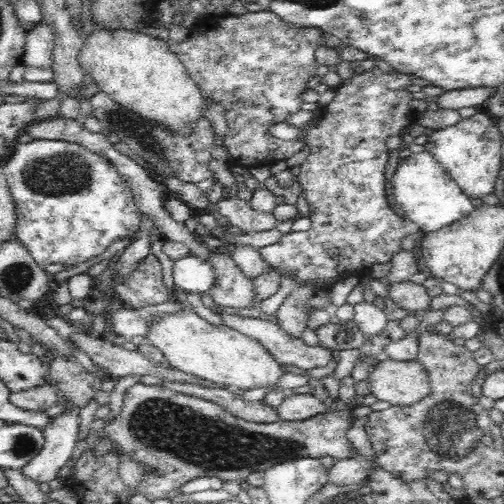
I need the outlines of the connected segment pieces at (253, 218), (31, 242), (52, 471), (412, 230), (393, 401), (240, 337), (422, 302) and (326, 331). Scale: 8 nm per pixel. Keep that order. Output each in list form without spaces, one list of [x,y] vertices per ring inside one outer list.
[[[224,188],[224,196],[216,204],[220,214],[227,217],[230,225],[238,226],[246,234],[272,230],[276,219],[272,213],[254,210],[250,201],[240,200],[237,196],[229,198]]]
[[[34,140],[28,144],[16,142],[4,159],[3,172],[18,213],[16,235],[19,243],[40,266],[62,264],[70,270],[100,256],[116,239],[132,237],[140,226],[141,212],[116,168],[106,157],[80,144],[64,140]]]
[[[70,402],[66,406],[66,411],[52,418],[52,424],[44,428],[44,448],[20,468],[38,484],[58,477],[58,471],[70,460],[78,441],[80,407]]]
[[[374,67],[370,71],[354,74],[334,88],[334,103],[337,107],[333,112],[321,114],[318,125],[306,132],[304,143],[310,149],[310,155],[299,166],[301,172],[298,181],[310,205],[311,227],[306,232],[285,233],[277,244],[260,249],[261,256],[268,266],[276,267],[282,276],[294,272],[298,284],[328,288],[338,282],[340,276],[356,272],[370,274],[370,268],[364,266],[388,262],[402,248],[403,238],[421,234],[416,224],[408,217],[399,216],[394,212],[388,204],[386,192],[386,164],[391,153],[386,147],[386,140],[390,136],[400,136],[406,126],[416,123],[416,113],[410,107],[410,101],[413,100],[412,91],[406,87],[412,84],[414,79],[414,75],[406,75],[396,70],[388,74]]]
[[[386,356],[381,363],[374,365],[371,373],[367,376],[370,383],[371,394],[377,400],[386,400],[391,406],[414,406],[431,392],[431,383],[428,371],[418,362],[413,361],[394,361]]]
[[[178,309],[172,313],[158,313],[148,324],[145,342],[160,350],[170,366],[228,387],[232,391],[249,391],[256,388],[274,389],[276,382],[286,374],[284,365],[272,358],[264,345],[226,325],[212,325],[199,317],[194,309]]]
[[[398,281],[387,286],[388,296],[401,308],[421,318],[426,313],[431,302],[430,296],[426,292],[424,285],[416,284],[412,281]]]
[[[354,320],[345,323],[328,322],[320,328],[314,328],[319,344],[337,353],[348,348],[359,348],[364,344],[364,335]]]

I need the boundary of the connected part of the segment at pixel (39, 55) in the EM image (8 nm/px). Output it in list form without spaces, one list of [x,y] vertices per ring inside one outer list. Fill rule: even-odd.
[[[46,19],[27,27],[24,55],[20,62],[26,67],[51,68],[52,54],[55,48],[55,33]]]

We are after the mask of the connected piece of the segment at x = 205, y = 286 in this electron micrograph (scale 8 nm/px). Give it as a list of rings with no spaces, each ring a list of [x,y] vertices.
[[[190,253],[174,262],[172,274],[177,290],[185,292],[206,293],[216,284],[216,273],[211,262]]]

